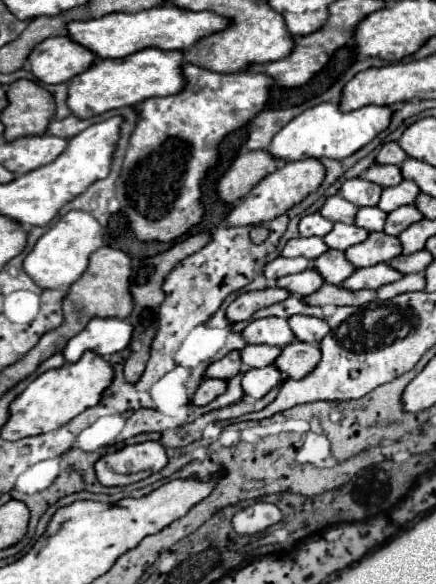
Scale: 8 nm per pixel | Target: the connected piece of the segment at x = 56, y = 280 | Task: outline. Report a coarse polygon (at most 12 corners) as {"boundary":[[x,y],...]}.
{"boundary":[[69,211],[23,261],[43,289],[69,289],[103,245],[87,211]]}

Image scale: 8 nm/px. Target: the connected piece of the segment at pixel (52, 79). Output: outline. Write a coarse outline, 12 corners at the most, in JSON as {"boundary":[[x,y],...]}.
{"boundary":[[71,37],[45,39],[29,55],[47,85],[87,71],[93,51]]}

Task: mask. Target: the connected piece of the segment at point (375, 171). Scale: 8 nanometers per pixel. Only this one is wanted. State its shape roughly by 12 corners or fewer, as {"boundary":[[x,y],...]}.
{"boundary":[[373,165],[365,179],[381,187],[403,181],[397,165]]}

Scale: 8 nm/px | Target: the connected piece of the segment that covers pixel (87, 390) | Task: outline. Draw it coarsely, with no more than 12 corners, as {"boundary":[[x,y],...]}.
{"boundary":[[93,351],[45,371],[11,403],[1,437],[67,425],[111,387]]}

